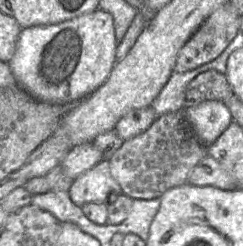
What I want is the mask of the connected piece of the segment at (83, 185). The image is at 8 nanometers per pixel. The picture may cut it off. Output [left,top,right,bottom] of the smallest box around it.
[68,160,119,207]

